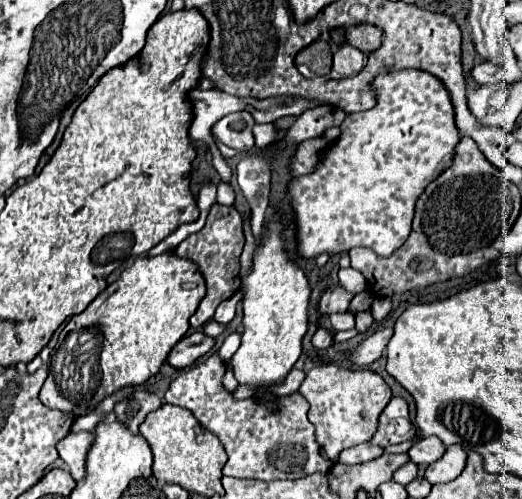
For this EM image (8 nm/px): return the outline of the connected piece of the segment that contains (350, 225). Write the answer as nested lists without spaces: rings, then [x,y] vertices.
[[[401,69],[401,71],[389,71],[389,73],[383,73],[383,75],[377,75],[371,81],[371,87],[373,87],[375,97],[377,97],[375,107],[367,109],[367,111],[347,115],[347,119],[341,123],[339,139],[331,143],[331,147],[325,151],[325,157],[317,163],[315,171],[307,173],[307,175],[301,175],[301,177],[293,177],[287,185],[287,195],[289,195],[291,209],[295,213],[295,225],[297,225],[297,253],[303,259],[313,259],[313,257],[319,257],[321,253],[335,255],[335,253],[351,251],[353,247],[369,247],[379,257],[389,257],[393,251],[397,251],[407,241],[407,237],[411,233],[415,203],[421,197],[421,193],[427,189],[427,185],[433,179],[437,179],[453,163],[455,147],[457,147],[457,141],[459,141],[459,131],[457,131],[457,125],[455,125],[455,113],[453,113],[449,91],[445,89],[445,85],[441,85],[441,81],[437,81],[437,77],[433,77],[431,73],[419,71],[419,69]]]

